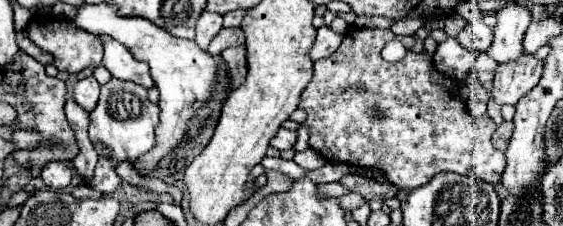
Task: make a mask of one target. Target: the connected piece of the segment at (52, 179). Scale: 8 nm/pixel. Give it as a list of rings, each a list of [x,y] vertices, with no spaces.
[[[48,163],[44,169],[42,169],[42,181],[48,189],[52,191],[60,191],[60,189],[66,189],[72,181],[72,169],[66,165],[66,163]]]

